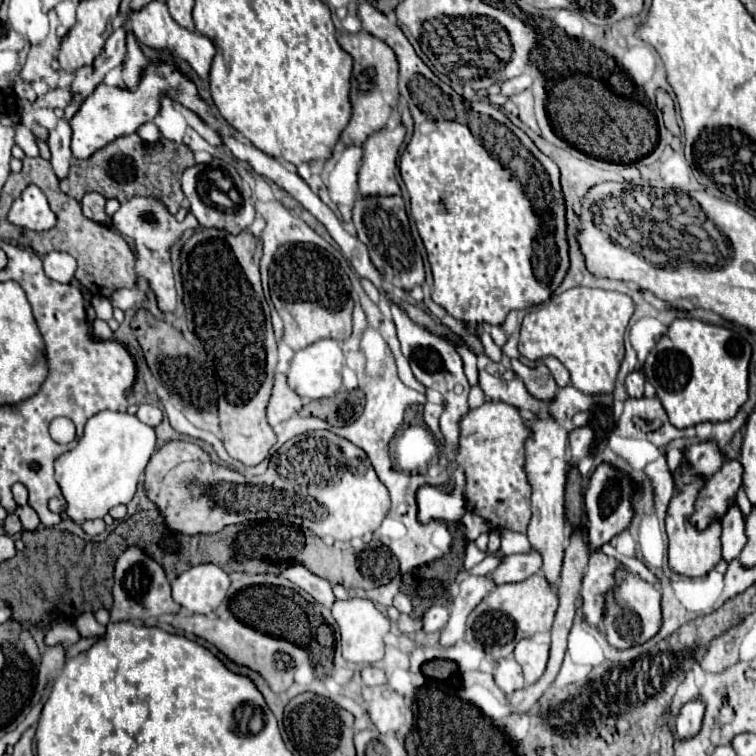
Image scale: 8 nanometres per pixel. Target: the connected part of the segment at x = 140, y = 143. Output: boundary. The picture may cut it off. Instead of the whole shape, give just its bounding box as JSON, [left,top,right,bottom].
[59,133,195,215]

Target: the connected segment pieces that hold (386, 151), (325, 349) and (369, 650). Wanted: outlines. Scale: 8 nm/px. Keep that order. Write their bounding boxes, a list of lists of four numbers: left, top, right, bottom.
[[359,123,405,195],[287,339,343,399],[331,597,391,663]]

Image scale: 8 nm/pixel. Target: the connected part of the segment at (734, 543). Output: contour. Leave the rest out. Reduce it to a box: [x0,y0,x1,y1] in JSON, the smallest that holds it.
[723,501,747,563]

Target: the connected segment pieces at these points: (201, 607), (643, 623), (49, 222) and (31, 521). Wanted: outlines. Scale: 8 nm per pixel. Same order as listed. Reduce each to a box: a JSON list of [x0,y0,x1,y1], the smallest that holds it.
[[173,565,231,613],[603,571,663,649],[7,185,55,231],[15,505,39,531]]

